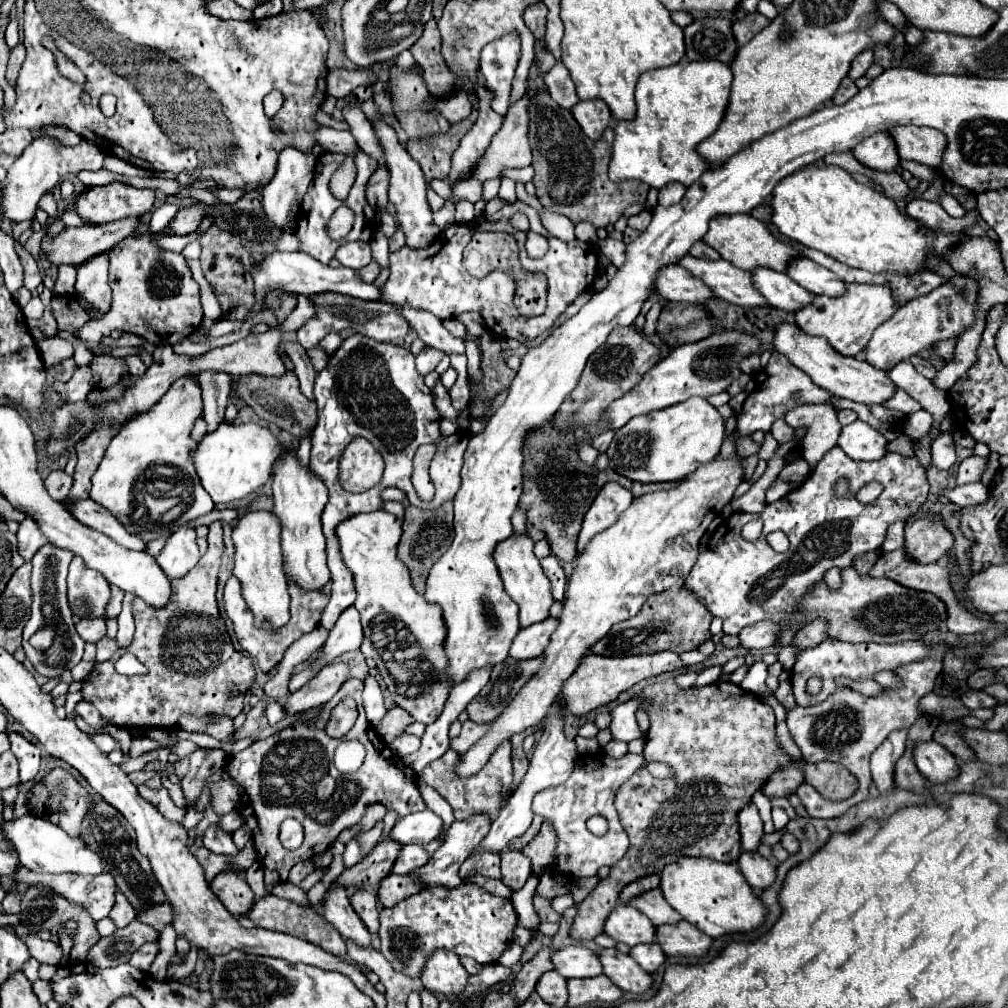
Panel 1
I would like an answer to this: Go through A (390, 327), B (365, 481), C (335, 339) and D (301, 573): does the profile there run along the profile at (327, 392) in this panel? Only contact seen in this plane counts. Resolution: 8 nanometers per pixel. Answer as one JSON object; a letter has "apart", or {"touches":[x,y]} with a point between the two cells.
{"A":{"touches":[377,340]},"B":{"touches":[381,474]},"C":{"touches":[337,348]},"D":{"touches":[321,519]}}

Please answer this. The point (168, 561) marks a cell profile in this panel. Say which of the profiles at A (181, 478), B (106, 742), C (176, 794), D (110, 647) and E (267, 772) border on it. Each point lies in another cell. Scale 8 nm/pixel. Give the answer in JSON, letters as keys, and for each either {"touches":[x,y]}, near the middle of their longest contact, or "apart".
{"A":{"touches":[176,529]},"B":"apart","C":"apart","D":"apart","E":"apart"}

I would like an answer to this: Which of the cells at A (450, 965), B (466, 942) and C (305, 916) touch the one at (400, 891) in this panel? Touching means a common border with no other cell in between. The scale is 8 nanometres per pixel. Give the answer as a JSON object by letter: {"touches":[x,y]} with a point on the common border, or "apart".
{"A":"apart","B":{"touches":[402,899]},"C":"apart"}

